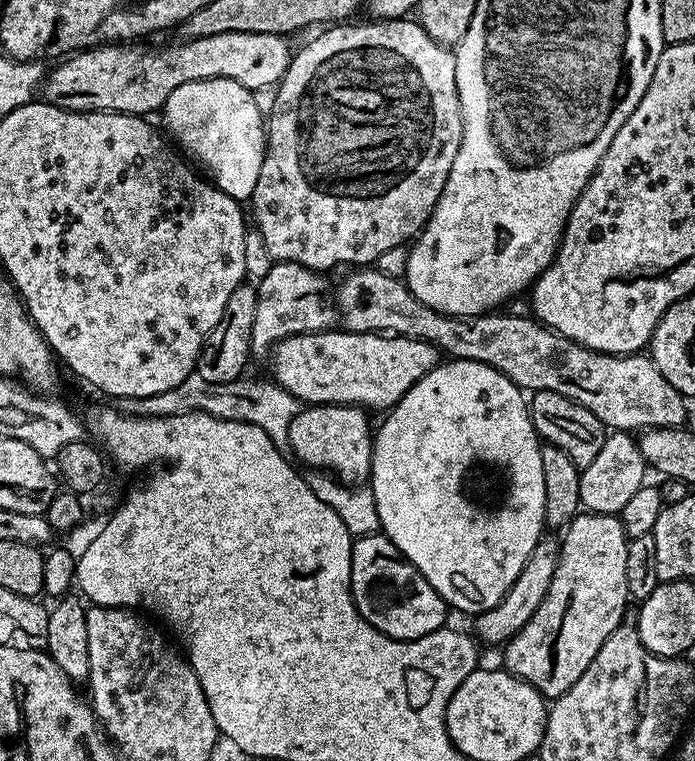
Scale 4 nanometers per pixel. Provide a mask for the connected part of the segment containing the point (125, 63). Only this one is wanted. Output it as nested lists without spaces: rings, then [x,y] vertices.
[[[227,32],[210,34],[197,40],[189,39],[187,42],[180,42],[184,44],[172,44],[169,48],[128,48],[132,46],[125,46],[120,42],[108,42],[103,46],[85,48],[61,59],[57,63],[60,65],[45,75],[42,100],[43,103],[53,104],[68,112],[124,112],[128,116],[147,117],[148,112],[159,113],[164,107],[166,98],[170,98],[170,94],[178,90],[178,86],[186,86],[186,82],[233,80],[249,90],[268,90],[279,85],[294,55],[293,49],[288,49],[288,44],[284,40],[287,39],[281,34]]]

